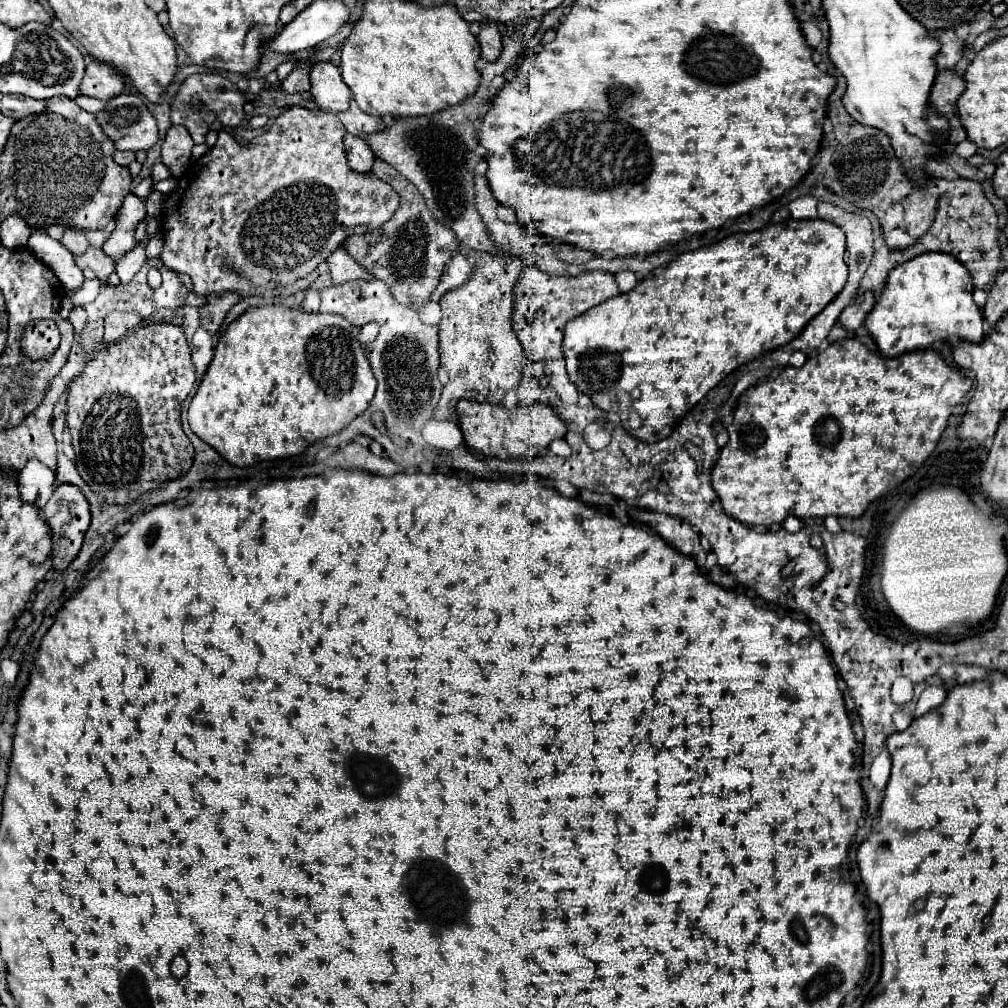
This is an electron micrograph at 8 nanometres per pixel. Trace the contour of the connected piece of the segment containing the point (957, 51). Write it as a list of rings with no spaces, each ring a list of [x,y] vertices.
[[[937,31],[933,33],[935,39],[941,43],[941,49],[939,53],[935,55],[935,63],[937,63],[937,69],[953,69],[953,65],[961,59],[961,53],[963,53],[963,43],[957,39],[955,31]]]

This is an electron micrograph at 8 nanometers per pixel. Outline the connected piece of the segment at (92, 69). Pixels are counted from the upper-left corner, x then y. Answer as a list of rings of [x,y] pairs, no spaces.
[[[91,61],[87,65],[85,77],[81,81],[83,95],[109,101],[115,95],[121,95],[123,91],[125,91],[125,79],[121,77],[121,73],[117,73],[117,69],[101,61]]]

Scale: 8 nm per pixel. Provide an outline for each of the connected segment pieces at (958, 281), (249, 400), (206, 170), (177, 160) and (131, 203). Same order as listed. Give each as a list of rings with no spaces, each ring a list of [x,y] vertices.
[[[923,253],[915,259],[897,265],[887,279],[885,291],[881,299],[875,303],[871,313],[865,319],[865,325],[873,339],[877,341],[877,347],[881,355],[885,357],[899,357],[907,351],[927,349],[933,347],[935,341],[949,341],[951,337],[957,337],[959,341],[971,341],[981,343],[985,337],[983,331],[983,313],[973,301],[973,281],[969,271],[951,255],[947,253]]]
[[[261,305],[261,307],[249,307],[231,325],[227,325],[223,335],[219,337],[219,343],[215,347],[215,355],[213,355],[207,371],[205,371],[203,381],[199,383],[197,393],[191,399],[189,425],[191,425],[193,433],[197,437],[201,437],[205,443],[209,443],[231,465],[247,467],[247,465],[253,465],[257,461],[283,459],[283,457],[291,457],[291,455],[303,453],[313,441],[329,437],[329,435],[341,431],[351,419],[361,415],[369,407],[373,395],[375,395],[373,371],[369,367],[369,361],[367,361],[367,355],[365,355],[363,347],[359,345],[359,341],[355,341],[353,325],[349,325],[349,321],[345,321],[345,317],[331,315],[331,313],[307,313],[303,309],[289,309],[289,307],[283,307],[283,305]]]
[[[301,105],[287,107],[275,119],[275,123],[271,125],[269,131],[255,137],[247,145],[241,145],[239,141],[235,141],[227,131],[221,131],[217,143],[213,145],[213,149],[209,149],[203,157],[199,157],[195,163],[191,163],[191,165],[195,165],[195,167],[191,167],[191,175],[195,175],[195,177],[187,185],[185,193],[179,195],[179,185],[177,185],[175,193],[171,193],[165,201],[165,209],[163,209],[163,215],[161,215],[163,235],[165,235],[165,247],[161,251],[161,261],[165,263],[165,267],[169,267],[173,271],[179,271],[179,273],[187,273],[193,279],[193,291],[201,297],[209,297],[209,295],[223,293],[223,291],[239,291],[245,297],[247,295],[263,295],[265,287],[289,285],[289,283],[305,277],[313,269],[317,269],[317,265],[323,263],[353,233],[367,233],[367,231],[373,231],[373,229],[381,227],[397,211],[399,195],[395,193],[395,189],[389,183],[373,177],[371,173],[357,173],[357,171],[349,169],[345,149],[343,149],[343,135],[345,135],[345,127],[341,125],[341,121],[335,113],[309,111]]]
[[[171,125],[161,149],[161,161],[171,169],[173,177],[179,177],[185,171],[185,165],[191,159],[193,139],[189,131],[181,125]]]
[[[127,195],[125,203],[121,207],[121,219],[123,219],[123,223],[121,223],[123,231],[127,231],[127,229],[135,231],[137,223],[141,219],[145,219],[145,201],[139,199],[137,195]]]

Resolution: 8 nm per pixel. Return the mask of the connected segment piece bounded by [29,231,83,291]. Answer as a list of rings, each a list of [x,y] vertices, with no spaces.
[[[37,231],[29,237],[29,249],[41,259],[53,273],[57,273],[57,279],[65,287],[65,291],[73,291],[83,283],[83,273],[75,265],[75,255],[57,239],[53,237],[39,237]]]

